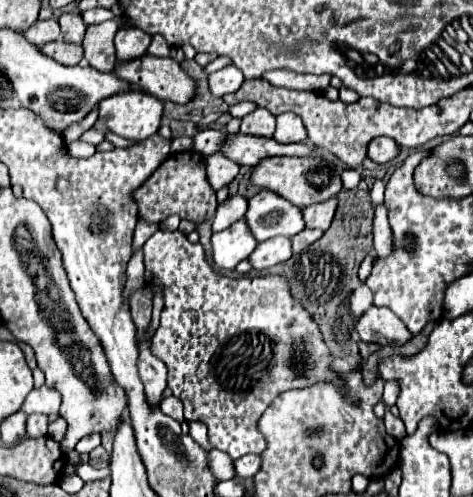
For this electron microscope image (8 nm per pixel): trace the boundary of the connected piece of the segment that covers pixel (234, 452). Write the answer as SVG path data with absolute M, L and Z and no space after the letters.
M157 230L143 246L143 262L145 268L151 272L151 280L147 282L151 292L163 294L165 306L163 306L163 316L161 316L161 324L151 340L151 352L163 360L167 364L169 376L167 376L167 386L173 390L173 396L179 398L185 406L185 420L199 420L207 426L209 430L209 442L213 448L229 454L233 460L245 456L245 454L259 454L265 448L265 440L263 436L259 436L257 430L257 420L261 418L261 414L265 412L265 408L285 390L293 390L293 388L305 388L311 386L315 380L333 380L333 372L329 370L329 356L327 356L327 346L321 338L321 332L317 328L317 324L311 320L311 316L307 316L307 310L303 310L303 306L299 306L299 302L293 300L293 296L289 294L287 282L283 280L283 276L259 276L259 278L227 278L221 276L217 272L213 272L213 268L207 264L205 260L205 252L201 248L201 244L191 244L187 240L187 236L183 236L181 232L163 232Z

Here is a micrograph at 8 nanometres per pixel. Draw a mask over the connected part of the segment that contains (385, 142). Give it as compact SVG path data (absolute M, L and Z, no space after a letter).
M373 138L369 142L369 148L367 148L367 156L377 162L377 164L385 164L389 160L393 160L397 154L399 154L399 146L395 144L395 140L391 138Z

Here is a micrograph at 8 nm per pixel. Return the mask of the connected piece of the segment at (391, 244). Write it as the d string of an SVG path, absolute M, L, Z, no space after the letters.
M379 206L375 210L375 254L377 256L391 256L395 250L395 240L393 240L393 230L387 222L387 210L385 206Z

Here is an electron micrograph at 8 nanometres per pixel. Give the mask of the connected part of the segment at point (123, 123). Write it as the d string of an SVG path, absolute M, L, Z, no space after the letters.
M145 90L123 92L123 96L111 96L111 100L103 100L99 104L99 124L107 126L113 134L127 138L131 142L143 142L159 130L159 120L163 114L163 104L155 96Z

